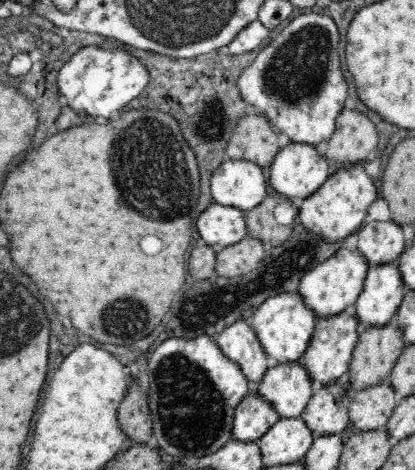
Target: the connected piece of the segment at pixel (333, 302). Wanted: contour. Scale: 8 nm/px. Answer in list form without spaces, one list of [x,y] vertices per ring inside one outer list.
[[[339,248],[331,258],[315,266],[313,270],[302,276],[298,286],[298,293],[302,296],[307,309],[313,311],[313,315],[319,319],[341,315],[346,310],[356,305],[360,292],[364,289],[368,262],[362,255],[355,255],[349,249]]]

